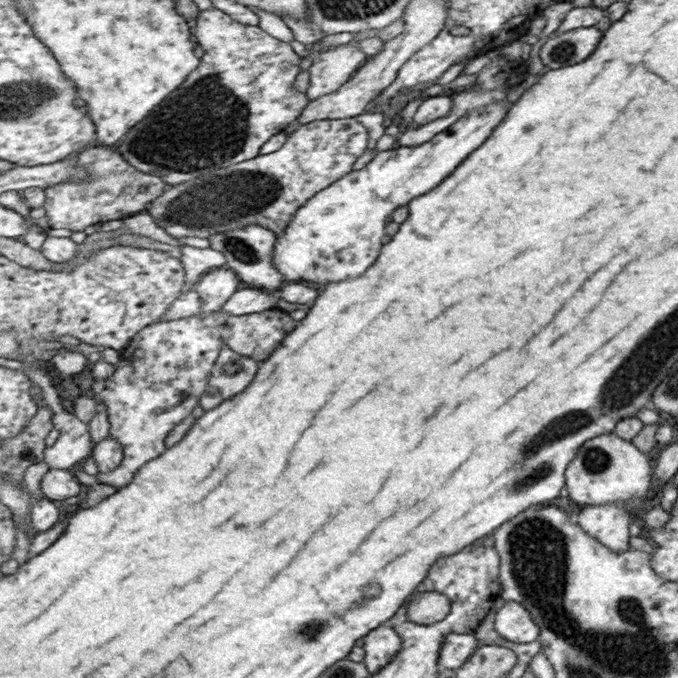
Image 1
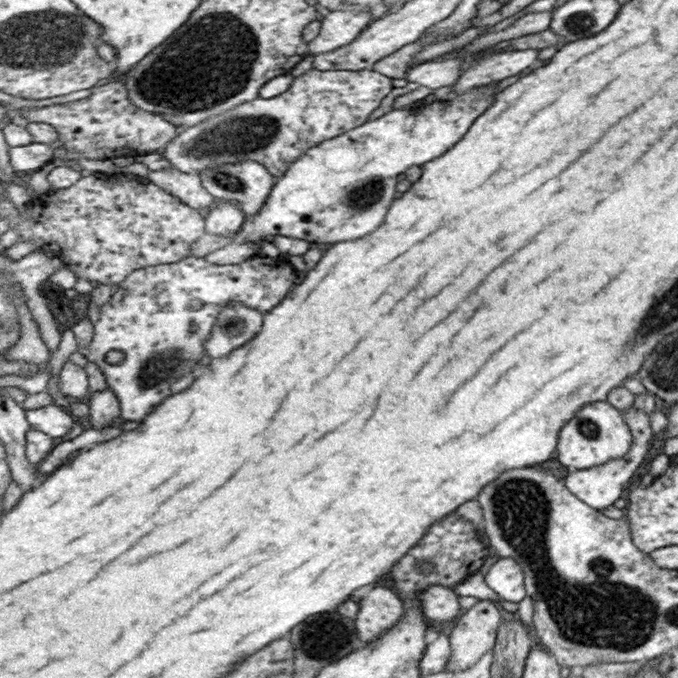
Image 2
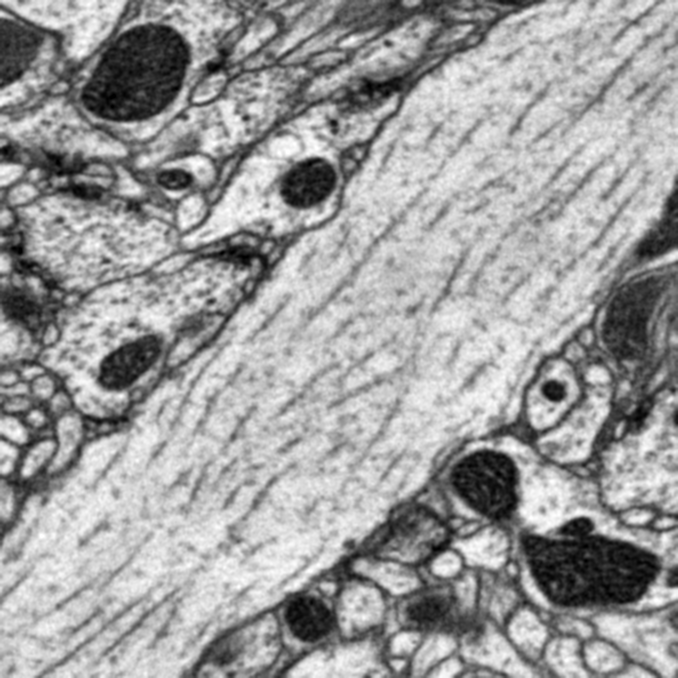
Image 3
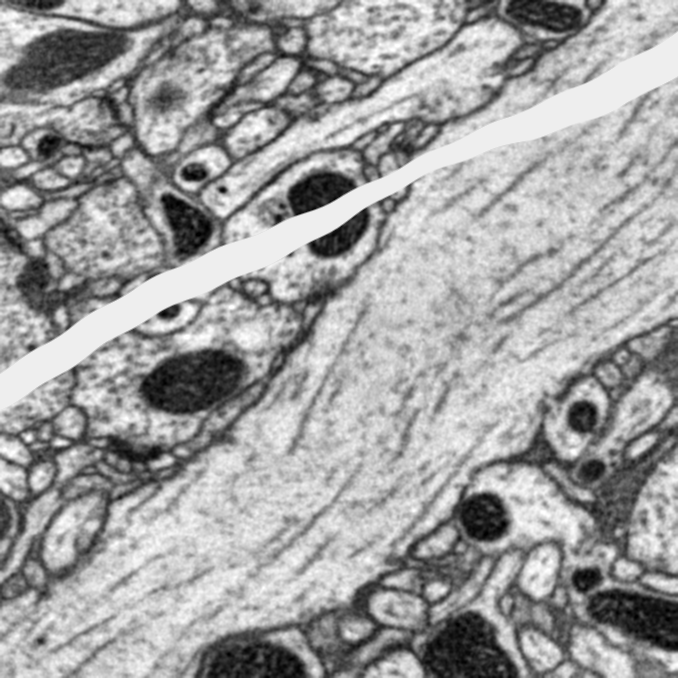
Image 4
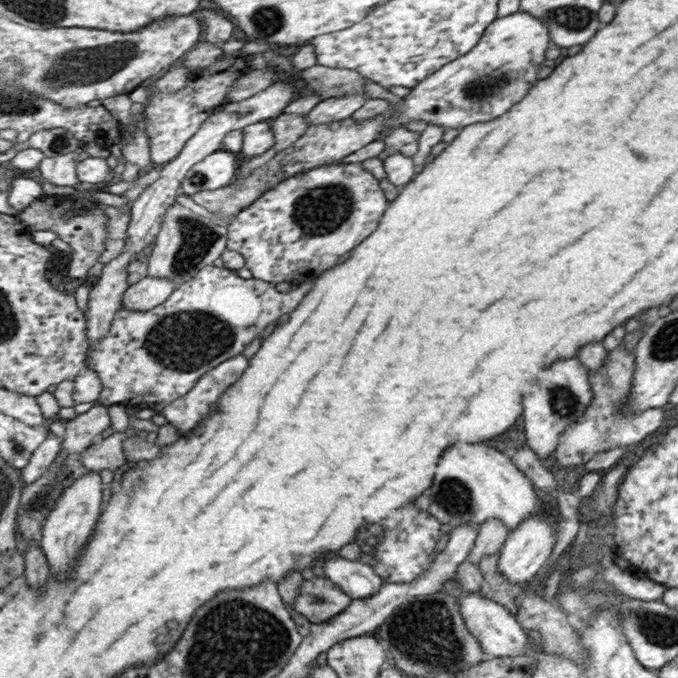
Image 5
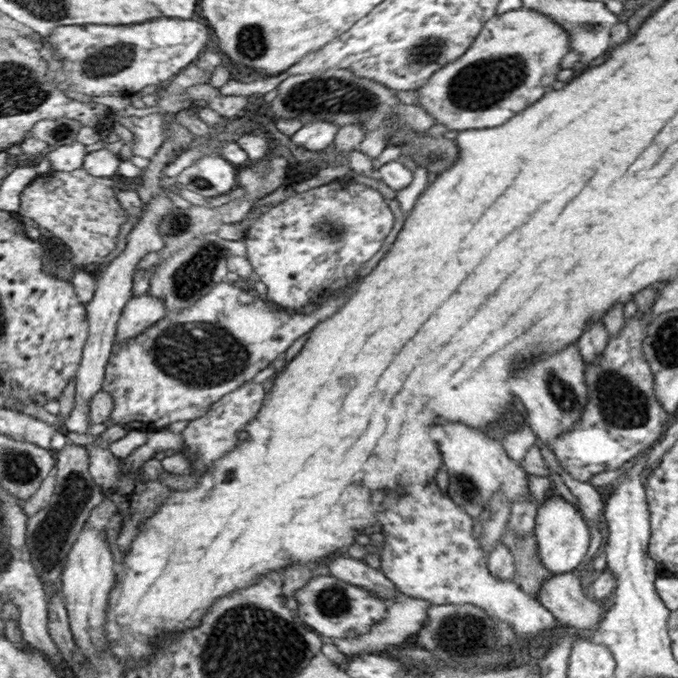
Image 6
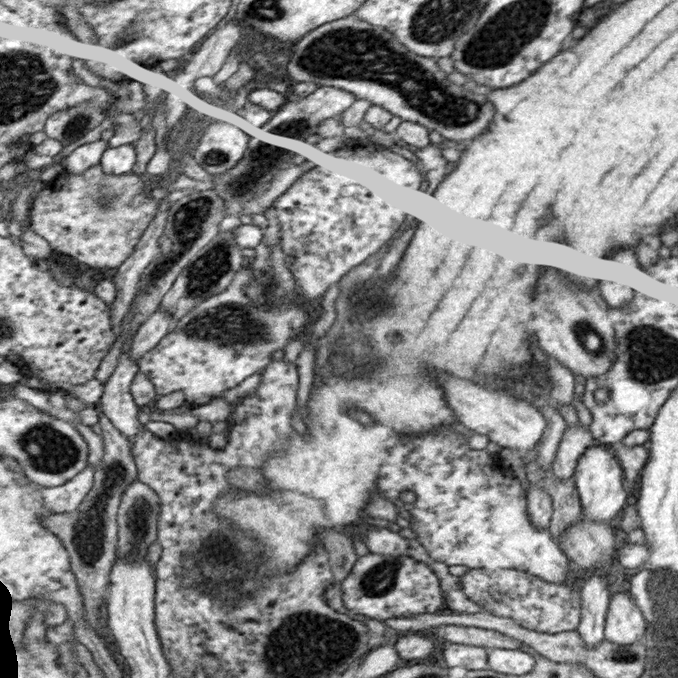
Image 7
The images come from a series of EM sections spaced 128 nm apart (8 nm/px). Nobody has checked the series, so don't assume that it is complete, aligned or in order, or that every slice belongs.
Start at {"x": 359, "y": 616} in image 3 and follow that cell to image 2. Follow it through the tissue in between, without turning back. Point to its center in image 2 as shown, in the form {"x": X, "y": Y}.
{"x": 381, "y": 611}

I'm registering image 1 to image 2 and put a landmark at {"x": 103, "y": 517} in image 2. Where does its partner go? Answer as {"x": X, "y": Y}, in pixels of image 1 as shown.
{"x": 123, "y": 577}

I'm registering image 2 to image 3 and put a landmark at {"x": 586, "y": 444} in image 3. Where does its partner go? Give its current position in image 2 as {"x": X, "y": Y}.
{"x": 616, "y": 483}

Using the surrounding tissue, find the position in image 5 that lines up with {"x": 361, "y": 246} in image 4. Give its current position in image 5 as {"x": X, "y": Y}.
{"x": 351, "y": 230}

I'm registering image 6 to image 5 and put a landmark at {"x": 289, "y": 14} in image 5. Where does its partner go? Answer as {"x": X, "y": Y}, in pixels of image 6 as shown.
{"x": 270, "y": 31}

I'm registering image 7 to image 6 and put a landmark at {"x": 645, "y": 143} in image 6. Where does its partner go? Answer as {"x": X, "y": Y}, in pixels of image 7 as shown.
{"x": 664, "y": 80}

